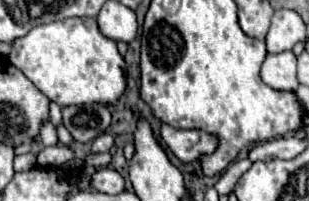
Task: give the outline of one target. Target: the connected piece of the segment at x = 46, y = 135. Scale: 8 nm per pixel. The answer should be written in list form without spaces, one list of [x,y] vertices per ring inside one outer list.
[[[45,122],[45,124],[41,126],[41,144],[43,144],[43,146],[57,146],[57,144],[59,144],[55,126],[53,126],[51,122]]]

